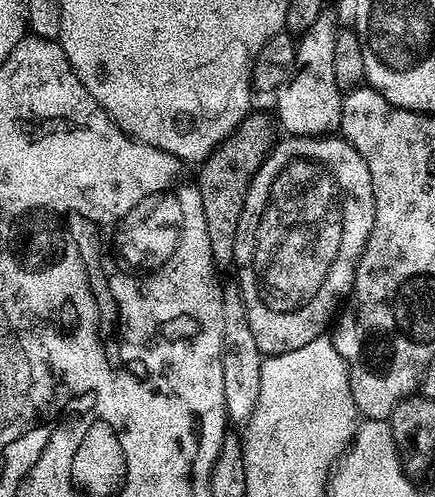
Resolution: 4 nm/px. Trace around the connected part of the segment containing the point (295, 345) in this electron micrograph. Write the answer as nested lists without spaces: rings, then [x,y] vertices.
[[[284,137],[273,146],[266,161],[258,169],[256,176],[252,178],[252,184],[246,193],[242,221],[238,221],[238,241],[234,245],[234,263],[237,268],[240,266],[238,282],[242,301],[246,309],[246,317],[250,321],[250,333],[254,333],[254,341],[258,345],[261,356],[290,353],[290,349],[299,349],[301,345],[307,345],[309,341],[321,338],[329,330],[334,316],[341,310],[342,304],[348,296],[352,294],[352,282],[356,276],[356,262],[360,260],[360,254],[366,245],[375,220],[376,210],[372,196],[370,169],[366,169],[366,161],[362,161],[360,154],[344,138]]]

